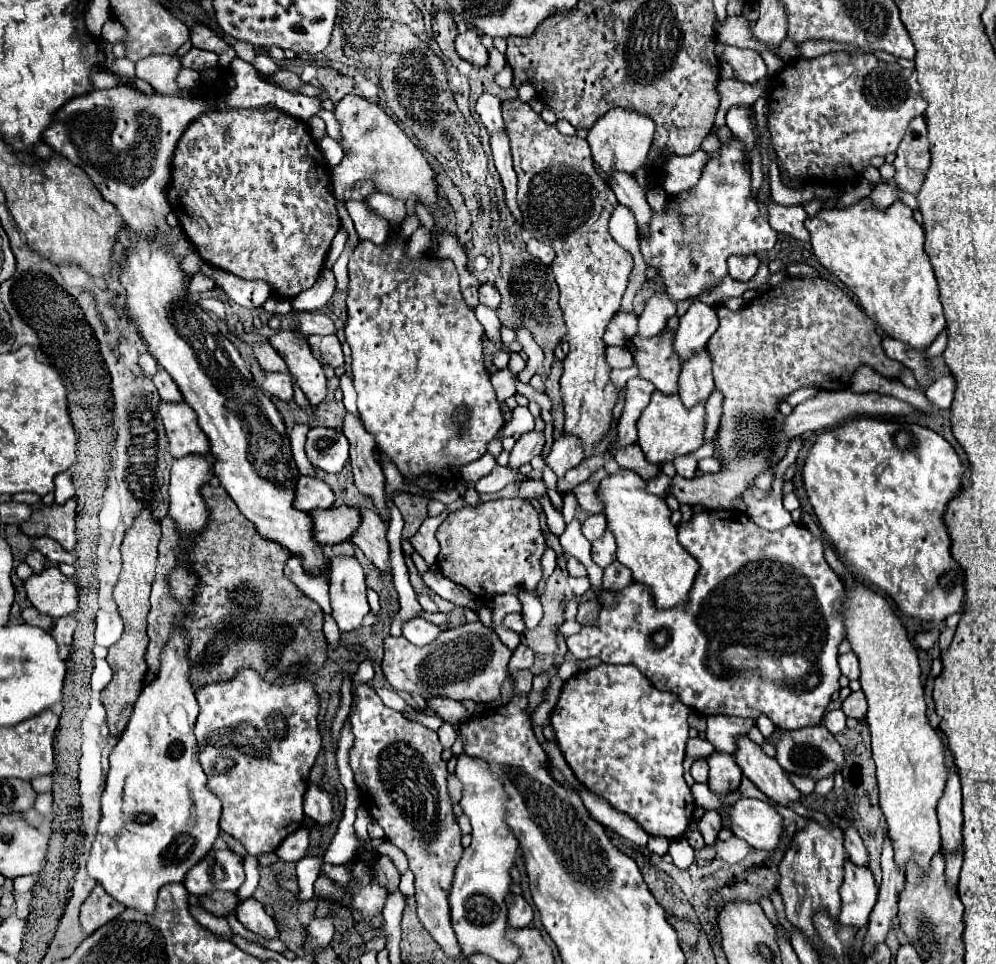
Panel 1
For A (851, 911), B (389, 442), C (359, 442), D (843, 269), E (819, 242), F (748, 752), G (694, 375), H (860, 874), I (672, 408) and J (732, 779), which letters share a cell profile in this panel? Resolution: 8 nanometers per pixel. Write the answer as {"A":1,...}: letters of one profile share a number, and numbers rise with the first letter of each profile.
{"A":1,"B":2,"C":3,"D":4,"E":4,"F":5,"G":6,"H":1,"I":7,"J":8}

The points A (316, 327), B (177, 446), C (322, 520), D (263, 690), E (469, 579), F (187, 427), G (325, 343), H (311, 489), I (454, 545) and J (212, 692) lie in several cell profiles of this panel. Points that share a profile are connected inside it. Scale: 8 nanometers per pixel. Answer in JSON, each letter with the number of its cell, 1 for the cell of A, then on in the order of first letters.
{"A":1,"B":2,"C":3,"D":4,"E":5,"F":2,"G":6,"H":7,"I":5,"J":4}

